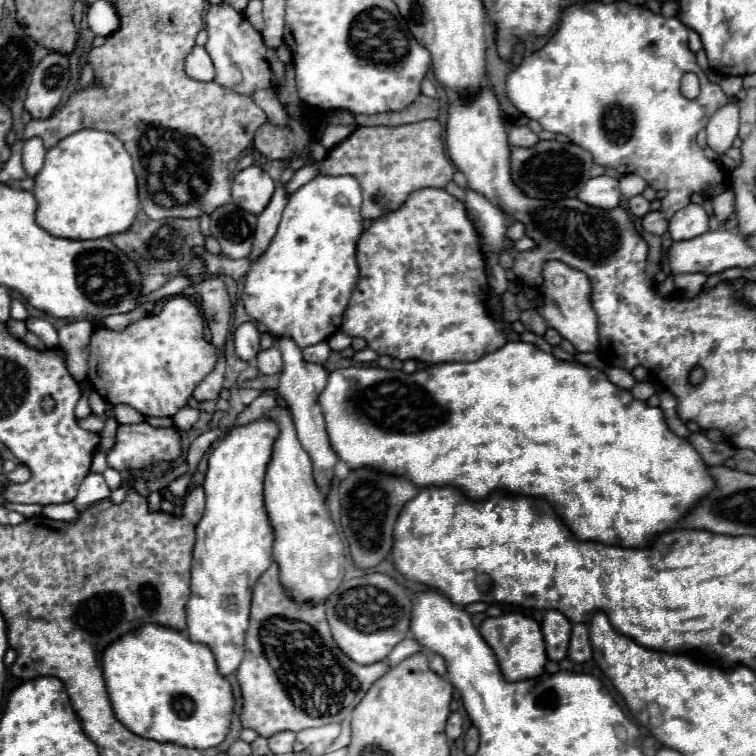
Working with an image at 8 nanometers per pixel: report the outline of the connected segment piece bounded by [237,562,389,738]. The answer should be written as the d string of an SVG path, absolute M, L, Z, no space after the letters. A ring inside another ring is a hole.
M275 562L261 574L251 598L245 658L237 668L243 694L241 724L245 728L253 728L259 736L269 738L283 730L301 732L311 726L343 722L363 700L371 684L387 670L387 662L361 666L343 654L331 636L325 606L307 606L289 600L279 584ZM291 696L299 696L303 704L297 708Z

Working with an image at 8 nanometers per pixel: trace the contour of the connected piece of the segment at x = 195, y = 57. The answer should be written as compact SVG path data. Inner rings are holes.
M195 46L187 60L185 60L185 72L189 78L195 78L195 80L201 80L201 82L209 82L215 78L215 68L213 68L213 62L207 54L205 48L201 46Z

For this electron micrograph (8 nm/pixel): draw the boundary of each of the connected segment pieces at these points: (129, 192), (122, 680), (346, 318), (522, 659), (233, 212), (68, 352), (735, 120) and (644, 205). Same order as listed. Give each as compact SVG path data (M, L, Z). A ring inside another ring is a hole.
M79 130L63 138L51 150L47 150L45 164L41 172L35 176L33 196L39 202L37 224L51 236L71 238L71 240L95 240L125 232L133 224L139 210L137 178L133 172L131 154L125 150L123 142L115 134L101 130Z
M145 624L139 626L139 630L125 634L119 638L119 642L113 642L103 652L103 676L115 716L141 738L205 750L219 746L229 734L235 706L231 684L225 676L219 674L213 652L205 644L191 642L177 630Z
M423 188L423 190L417 190L413 192L407 202L395 210L395 212L389 212L381 218L377 218L371 228L367 232L361 234L359 242L357 242L357 262L359 262L359 272L361 272L361 278L357 282L357 288L351 296L351 302L349 302L349 308L345 310L343 314L343 324L341 324L341 330L355 338L363 338L367 342L369 348L373 348L377 354L387 354L391 358L399 358L399 360L419 360L419 362L425 362L425 364L439 364L439 362L475 362L479 360L483 354L489 354L491 350L497 350L505 344L505 338L501 332L495 330L495 322L487 316L487 310L485 310L485 294L487 294L487 274L485 274L485 258L483 258L483 252L481 252L481 246L479 246L479 236L473 228L473 222L467 218L467 212L465 212L465 206L461 200L457 200L455 196L451 196L449 192L445 190L439 190L439 188Z
M507 612L499 617L487 617L481 624L479 632L485 638L485 642L493 648L493 652L497 654L499 666L505 672L505 678L509 682L535 678L543 674L543 666L548 661L548 657L540 624L537 624L535 620L523 614Z
M235 204L221 206L211 214L211 234L221 244L223 256L247 258L253 248L255 216L239 210Z
M69 322L59 330L59 348L67 358L69 374L81 382L87 376L87 350L93 334L93 324L89 322Z
M729 102L727 106L719 108L707 122L705 126L707 130L707 144L711 150L715 150L719 156L725 154L733 140L737 138L737 130L739 130L739 108Z
M637 194L637 196L629 198L629 212L631 212L633 216L643 218L649 210L651 210L651 202L649 202L649 200L645 200L641 194Z

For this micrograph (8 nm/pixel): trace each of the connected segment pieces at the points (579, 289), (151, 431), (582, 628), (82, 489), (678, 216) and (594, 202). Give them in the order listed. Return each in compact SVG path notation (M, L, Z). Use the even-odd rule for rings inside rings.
M547 262L543 266L545 286L541 288L539 298L539 312L545 318L549 328L555 328L565 340L569 340L579 352L595 352L599 348L599 336L597 336L597 314L591 306L589 294L591 286L583 272L573 270L565 266L563 262ZM559 276L559 286L555 284L555 278Z
M144 421L117 428L115 444L108 454L108 466L119 472L123 472L123 470L145 470L150 465L155 466L159 462L175 461L179 456L181 456L181 432L177 430L177 426L154 428Z
M573 624L567 658L573 660L573 662L587 662L587 660L591 660L591 642L589 642L587 624Z
M91 472L91 474L87 474L87 478L81 482L81 486L79 486L79 494L75 496L73 504L75 504L77 512L81 514L81 512L85 512L91 504L109 498L109 494L111 494L111 490L109 490L109 486L105 484L103 476Z
M687 204L669 218L669 232L673 242L691 240L709 230L709 216L699 204Z
M597 176L591 178L583 190L577 196L579 200L587 202L589 206L595 208L603 208L603 210L611 210L619 204L621 192L619 192L619 180L611 178L611 176Z

